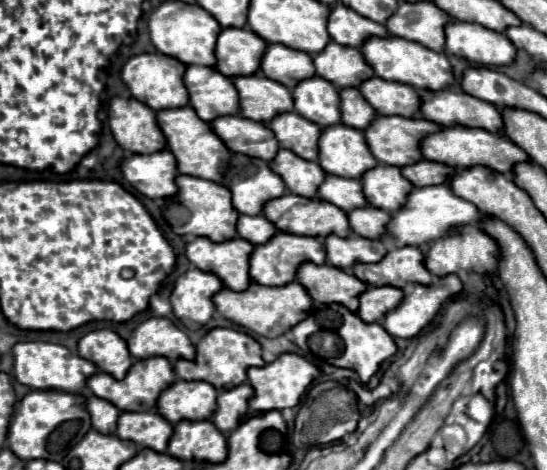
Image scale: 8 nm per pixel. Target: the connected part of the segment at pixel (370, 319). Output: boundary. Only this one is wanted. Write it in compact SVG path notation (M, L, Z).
M369 287L361 295L361 307L357 315L365 323L375 323L391 311L391 307L397 307L403 301L403 291L397 287Z

